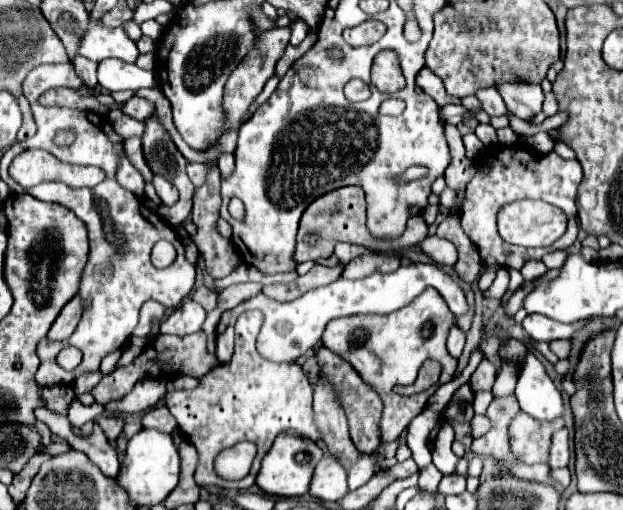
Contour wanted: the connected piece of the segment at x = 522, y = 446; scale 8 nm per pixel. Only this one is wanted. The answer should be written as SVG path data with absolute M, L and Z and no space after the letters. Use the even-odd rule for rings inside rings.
M518 410L510 422L510 450L524 464L548 462L552 434L564 426L562 418L556 422L536 422L536 418Z

